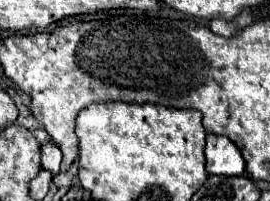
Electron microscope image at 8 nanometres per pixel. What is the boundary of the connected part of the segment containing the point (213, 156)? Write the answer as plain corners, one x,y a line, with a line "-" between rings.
207,134
207,172
221,176
241,176
245,172
245,160
239,148
225,136

